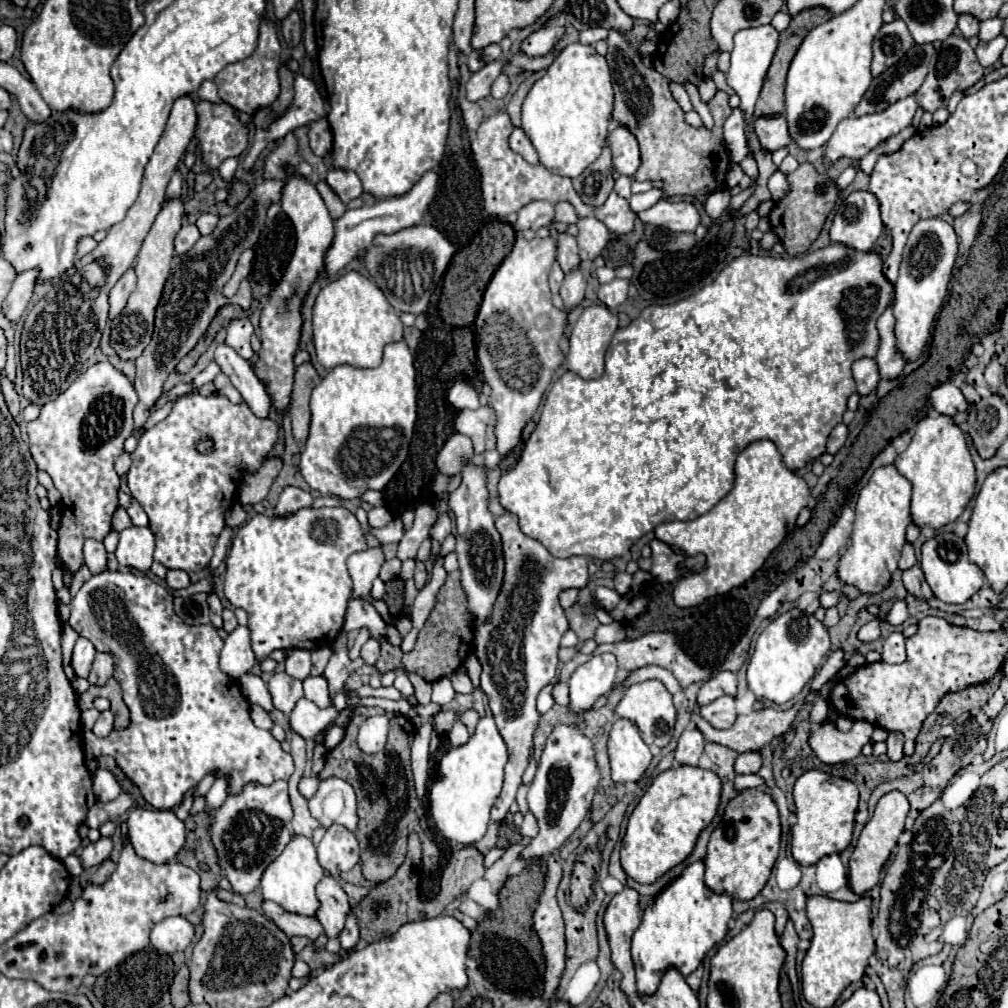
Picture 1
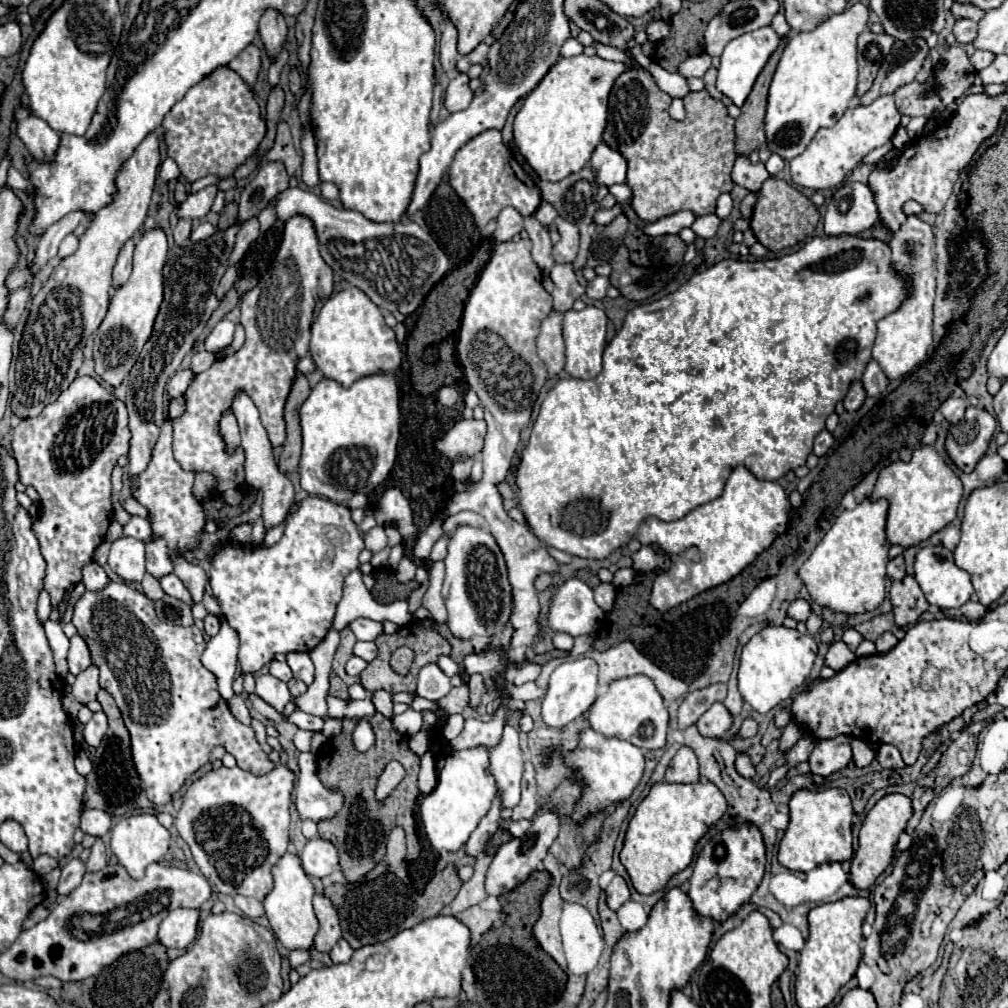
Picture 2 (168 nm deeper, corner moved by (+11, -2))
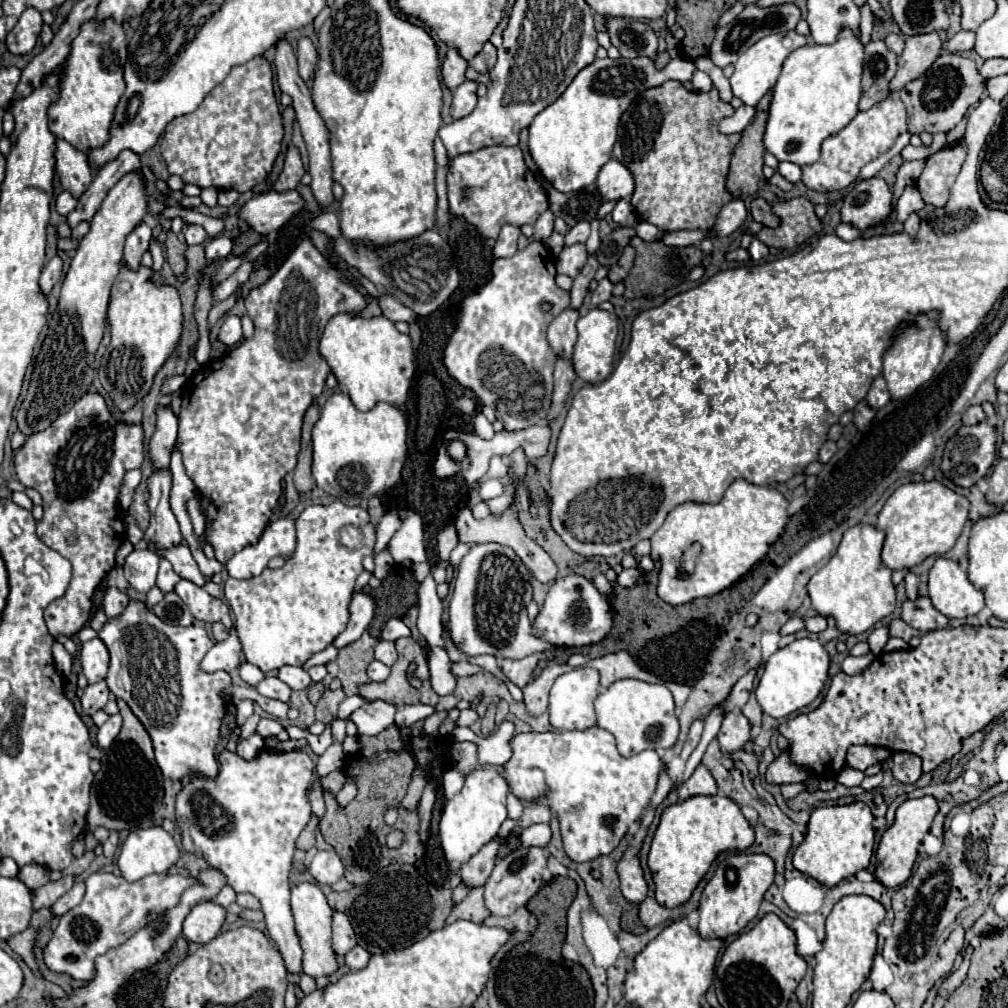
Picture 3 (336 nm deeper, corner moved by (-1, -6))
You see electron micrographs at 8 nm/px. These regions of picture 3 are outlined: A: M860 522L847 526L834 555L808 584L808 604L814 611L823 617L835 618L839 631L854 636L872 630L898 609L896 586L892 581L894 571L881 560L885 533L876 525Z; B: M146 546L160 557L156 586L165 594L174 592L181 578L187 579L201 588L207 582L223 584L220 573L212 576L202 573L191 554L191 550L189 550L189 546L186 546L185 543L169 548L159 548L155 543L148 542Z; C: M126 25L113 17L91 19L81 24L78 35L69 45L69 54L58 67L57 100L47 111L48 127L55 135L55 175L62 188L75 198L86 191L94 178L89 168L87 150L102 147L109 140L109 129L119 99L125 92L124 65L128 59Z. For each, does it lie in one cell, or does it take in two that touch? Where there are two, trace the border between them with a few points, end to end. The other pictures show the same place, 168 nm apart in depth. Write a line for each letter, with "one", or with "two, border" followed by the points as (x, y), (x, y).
A: one
B: two, border (160, 558), (164, 557), (182, 577)
C: two, border (56, 138), (58, 136), (64, 138), (76, 148), (85, 152)

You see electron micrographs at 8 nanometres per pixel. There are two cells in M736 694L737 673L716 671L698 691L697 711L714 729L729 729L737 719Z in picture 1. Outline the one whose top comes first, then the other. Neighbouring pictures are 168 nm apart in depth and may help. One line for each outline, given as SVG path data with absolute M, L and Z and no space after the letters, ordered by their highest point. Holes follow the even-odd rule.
M716 671L708 681L703 682L698 691L697 706L707 705L723 695L737 694L737 673L730 671Z
M723 695L715 701L698 707L699 714L714 729L729 729L737 719L735 696Z

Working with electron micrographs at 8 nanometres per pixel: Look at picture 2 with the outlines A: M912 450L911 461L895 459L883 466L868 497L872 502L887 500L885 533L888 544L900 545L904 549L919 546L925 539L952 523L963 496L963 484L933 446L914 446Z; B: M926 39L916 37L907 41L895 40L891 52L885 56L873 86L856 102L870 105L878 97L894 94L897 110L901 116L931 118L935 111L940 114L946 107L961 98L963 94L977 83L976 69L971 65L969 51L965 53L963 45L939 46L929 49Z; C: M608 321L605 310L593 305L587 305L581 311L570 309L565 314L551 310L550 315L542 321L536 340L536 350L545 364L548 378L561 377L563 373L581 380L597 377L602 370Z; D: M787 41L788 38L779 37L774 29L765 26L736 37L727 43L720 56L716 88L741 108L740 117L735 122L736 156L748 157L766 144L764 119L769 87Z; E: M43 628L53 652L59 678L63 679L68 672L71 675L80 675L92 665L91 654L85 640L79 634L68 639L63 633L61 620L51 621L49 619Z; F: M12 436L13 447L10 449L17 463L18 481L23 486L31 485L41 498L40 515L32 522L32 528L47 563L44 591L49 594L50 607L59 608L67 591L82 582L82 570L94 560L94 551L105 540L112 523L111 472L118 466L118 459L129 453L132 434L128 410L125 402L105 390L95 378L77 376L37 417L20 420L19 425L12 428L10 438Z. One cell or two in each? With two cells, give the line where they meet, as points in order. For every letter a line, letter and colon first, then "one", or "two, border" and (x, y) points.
A: one
B: two, border (929, 49), (914, 77), (907, 84), (901, 85), (894, 93)
C: two, border (563, 314), (561, 333), (564, 345), (564, 372)
D: two, border (782, 38), (778, 47), (766, 60), (744, 103), (740, 106)
E: two, border (70, 639), (66, 654), (68, 671)
F: one

